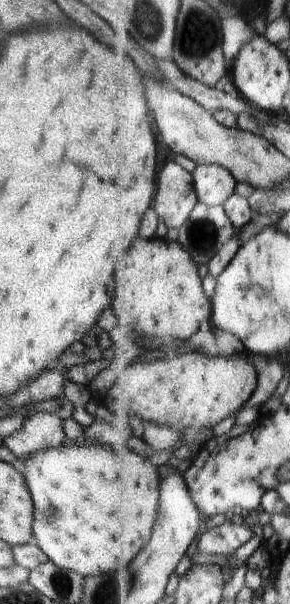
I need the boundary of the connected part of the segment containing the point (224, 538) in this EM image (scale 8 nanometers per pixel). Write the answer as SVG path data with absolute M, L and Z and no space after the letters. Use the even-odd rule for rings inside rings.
M231 520L226 521L223 525L202 534L198 552L230 556L238 552L244 544L248 544L252 538L254 538L254 532L248 526L239 526Z

